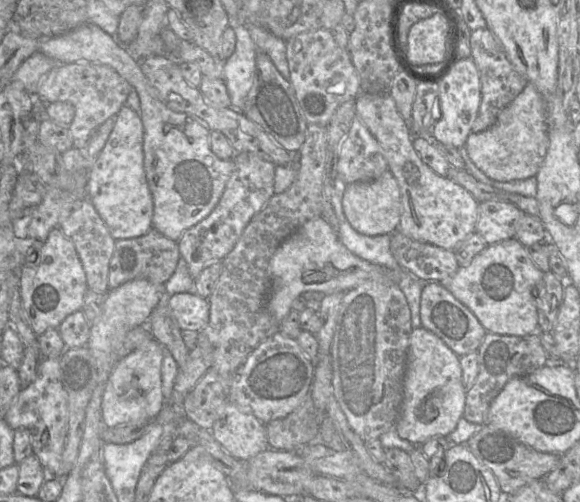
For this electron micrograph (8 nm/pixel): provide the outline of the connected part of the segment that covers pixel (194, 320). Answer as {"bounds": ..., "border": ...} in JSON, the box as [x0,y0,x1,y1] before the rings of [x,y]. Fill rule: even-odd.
{"bounds":[167,292,209,332],"border":[[[182,292],[167,297],[167,305],[181,330],[198,332],[209,322],[209,301],[194,292]]]}

